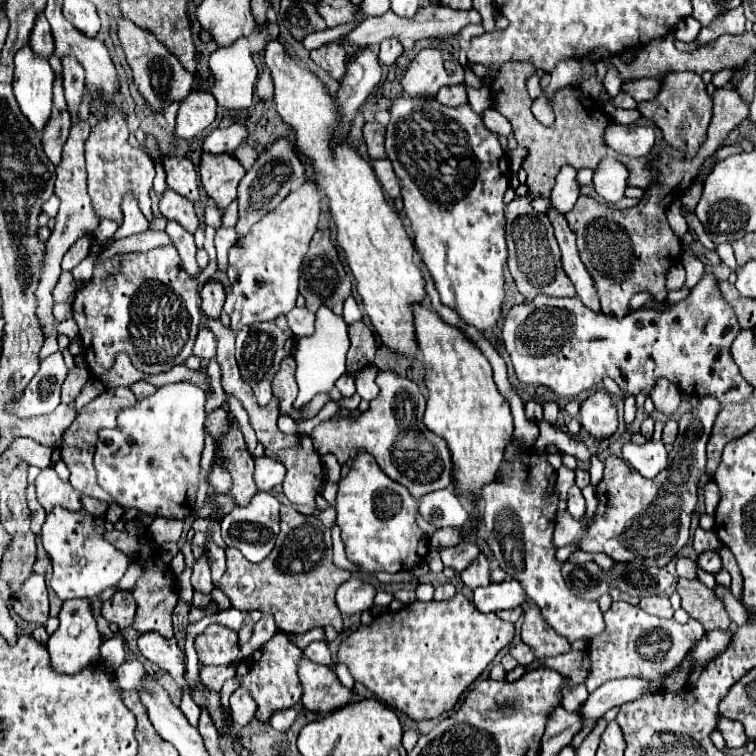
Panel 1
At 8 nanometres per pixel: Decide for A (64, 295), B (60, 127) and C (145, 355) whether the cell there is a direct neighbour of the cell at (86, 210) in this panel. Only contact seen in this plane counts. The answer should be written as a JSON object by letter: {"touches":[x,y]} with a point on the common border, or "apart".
{"A":{"touches":[54,287]},"B":{"touches":[63,145]},"C":{"touches":[77,327]}}

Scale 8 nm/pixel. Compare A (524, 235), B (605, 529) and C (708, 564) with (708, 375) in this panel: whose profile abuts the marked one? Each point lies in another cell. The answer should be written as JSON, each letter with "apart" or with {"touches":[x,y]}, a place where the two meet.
{"A":{"touches":[548,296]},"B":{"touches":[711,396]},"C":"apart"}

